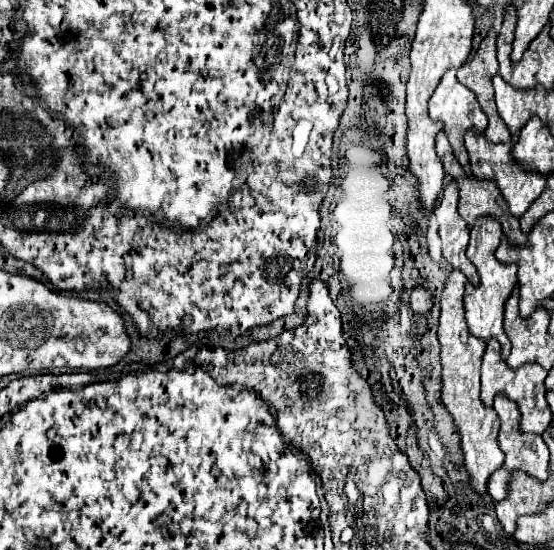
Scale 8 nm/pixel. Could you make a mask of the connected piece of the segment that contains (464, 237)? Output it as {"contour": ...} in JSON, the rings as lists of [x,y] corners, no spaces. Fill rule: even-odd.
{"contour":[[[451,181],[443,191],[443,199],[439,207],[435,209],[435,217],[439,221],[439,237],[443,241],[443,257],[453,265],[453,269],[463,271],[467,279],[473,285],[477,285],[479,283],[477,269],[473,267],[473,263],[469,263],[465,255],[471,229],[457,215],[457,199],[459,199],[459,191],[455,181]]]}

